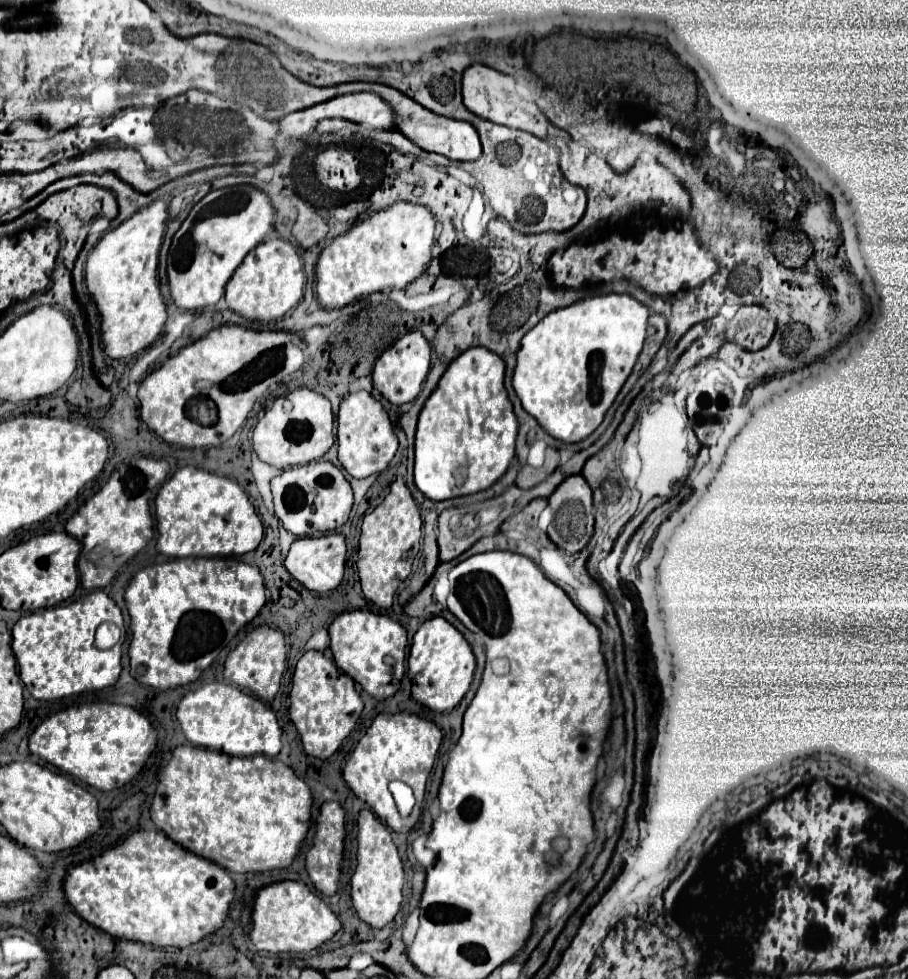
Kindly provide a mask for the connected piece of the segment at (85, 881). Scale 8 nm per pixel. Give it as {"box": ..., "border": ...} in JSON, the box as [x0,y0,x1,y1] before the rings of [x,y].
{"box":[64,829,236,949],"border":[[[144,829],[94,861],[70,869],[64,891],[74,911],[108,935],[176,949],[200,943],[220,931],[236,897],[226,869],[190,853],[162,831]]]}

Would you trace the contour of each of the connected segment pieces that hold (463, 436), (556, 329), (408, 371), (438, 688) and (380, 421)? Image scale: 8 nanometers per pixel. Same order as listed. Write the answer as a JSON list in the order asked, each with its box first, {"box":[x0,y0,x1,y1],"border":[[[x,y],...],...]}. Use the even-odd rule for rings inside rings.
[{"box":[414,347,518,501],"border":[[[472,347],[458,355],[442,375],[438,387],[432,391],[428,401],[424,403],[418,419],[418,431],[416,431],[416,465],[414,465],[414,481],[418,489],[434,501],[452,499],[460,495],[470,495],[484,491],[492,487],[508,469],[510,461],[514,459],[514,441],[518,433],[518,419],[512,411],[512,403],[508,399],[508,393],[504,389],[504,361],[484,349],[484,347]],[[458,465],[466,465],[468,479],[464,485],[456,485],[454,481],[454,469]]]},{"box":[514,295,648,443],"border":[[[598,295],[546,315],[522,339],[514,391],[522,407],[554,439],[578,443],[602,423],[642,351],[648,307],[630,295]]]},{"box":[372,331,432,405],"border":[[[420,331],[406,333],[390,349],[386,349],[382,353],[382,357],[376,361],[376,367],[372,371],[374,389],[378,389],[382,393],[382,397],[392,405],[410,403],[422,391],[422,383],[428,375],[430,361],[432,361],[432,349],[430,349],[428,341],[424,339],[424,335]]]},{"box":[408,617,476,711],"border":[[[432,617],[420,625],[412,637],[408,657],[408,677],[412,681],[412,697],[434,711],[452,711],[466,695],[476,667],[476,657],[464,635],[444,617]]]},{"box":[338,391,398,479],"border":[[[356,391],[344,397],[338,411],[338,459],[348,475],[354,479],[364,479],[380,473],[392,461],[398,439],[394,435],[392,423],[380,401],[376,401],[368,391]]]}]

